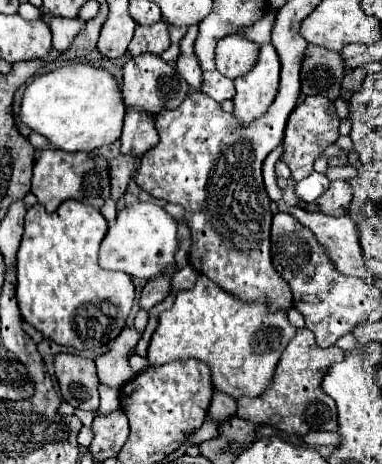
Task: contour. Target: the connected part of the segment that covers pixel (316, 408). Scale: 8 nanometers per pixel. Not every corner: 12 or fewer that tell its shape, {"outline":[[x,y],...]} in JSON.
{"outline":[[297,329],[267,391],[239,397],[237,415],[291,435],[337,431],[323,393],[343,359]]}

